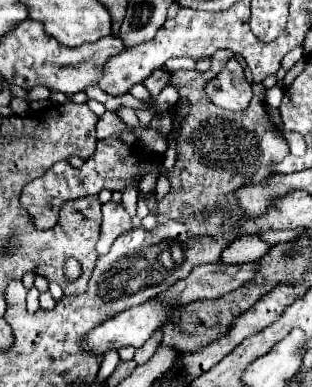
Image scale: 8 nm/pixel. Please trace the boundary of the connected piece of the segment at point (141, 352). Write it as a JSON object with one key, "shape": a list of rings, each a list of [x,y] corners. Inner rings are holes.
{"shape":[[[157,330],[137,352],[135,352],[135,362],[137,364],[145,364],[153,354],[155,354],[155,350],[159,348],[159,344],[161,344],[161,338],[163,338],[163,332],[161,330]]]}

